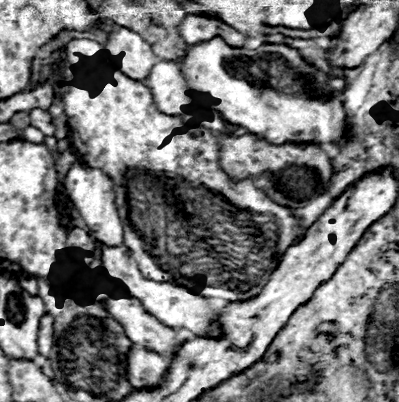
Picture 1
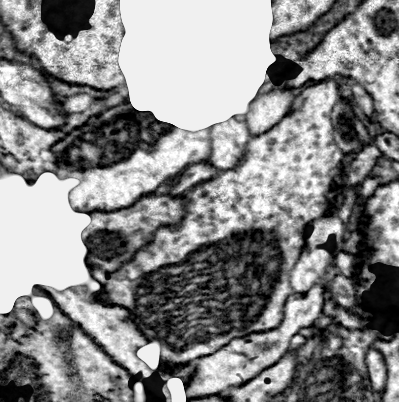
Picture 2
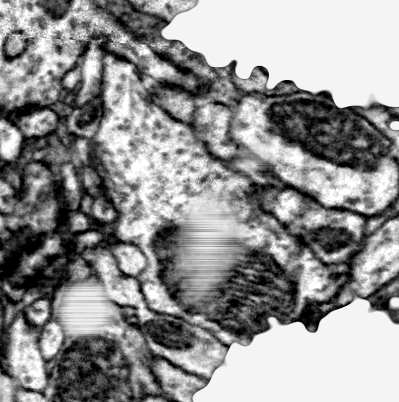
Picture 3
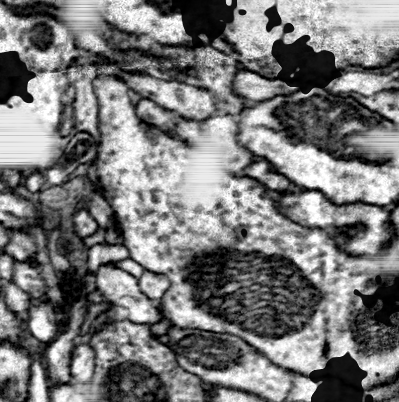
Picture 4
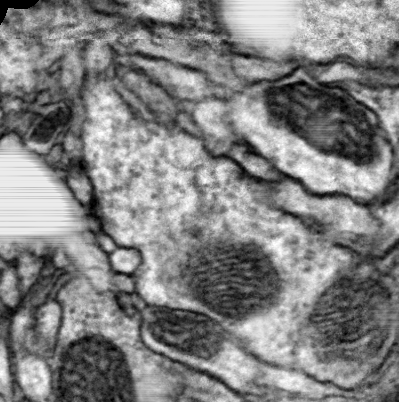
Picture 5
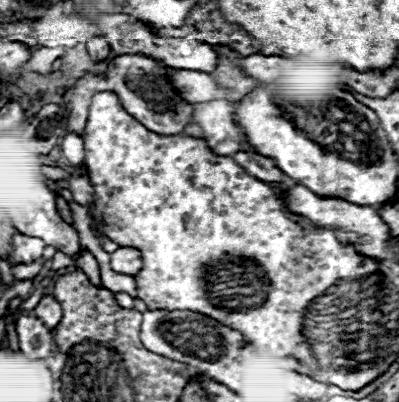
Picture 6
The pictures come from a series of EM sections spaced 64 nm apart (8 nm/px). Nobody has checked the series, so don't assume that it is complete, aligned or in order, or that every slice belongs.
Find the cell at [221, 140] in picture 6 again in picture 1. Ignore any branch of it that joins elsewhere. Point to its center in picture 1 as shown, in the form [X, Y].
[170, 91]

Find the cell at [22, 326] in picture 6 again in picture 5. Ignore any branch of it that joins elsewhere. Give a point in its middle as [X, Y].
[36, 344]

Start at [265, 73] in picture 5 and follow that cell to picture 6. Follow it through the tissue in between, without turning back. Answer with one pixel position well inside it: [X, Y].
[268, 69]

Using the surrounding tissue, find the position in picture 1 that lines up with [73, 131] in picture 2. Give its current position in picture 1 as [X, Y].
[330, 69]

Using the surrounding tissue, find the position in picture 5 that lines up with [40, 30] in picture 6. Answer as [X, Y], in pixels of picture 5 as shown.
[40, 30]

